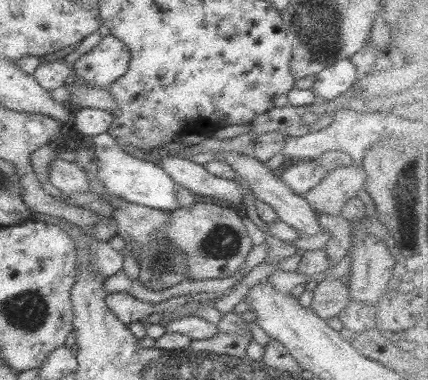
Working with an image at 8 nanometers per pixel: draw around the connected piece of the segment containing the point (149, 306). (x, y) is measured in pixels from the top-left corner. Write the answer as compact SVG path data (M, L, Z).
M124 292L108 294L106 297L106 304L112 314L127 325L131 322L144 322L152 313L174 310L187 303L188 297L184 295L171 297L158 304L140 301Z

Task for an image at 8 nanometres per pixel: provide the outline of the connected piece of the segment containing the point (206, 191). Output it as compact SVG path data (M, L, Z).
M169 154L162 161L162 168L192 194L202 195L206 200L224 200L229 204L244 202L244 192L237 179L228 180L211 175L201 164L179 154Z

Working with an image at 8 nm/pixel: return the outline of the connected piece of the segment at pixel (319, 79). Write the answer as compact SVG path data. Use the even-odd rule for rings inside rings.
M349 59L338 60L316 74L311 91L319 101L332 102L337 96L347 92L354 82L358 82L356 70L356 66Z

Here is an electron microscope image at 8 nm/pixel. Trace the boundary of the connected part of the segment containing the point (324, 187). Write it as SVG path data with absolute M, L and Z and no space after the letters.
M358 165L342 166L329 171L326 177L304 194L312 210L320 214L340 215L342 206L365 188L366 172Z

